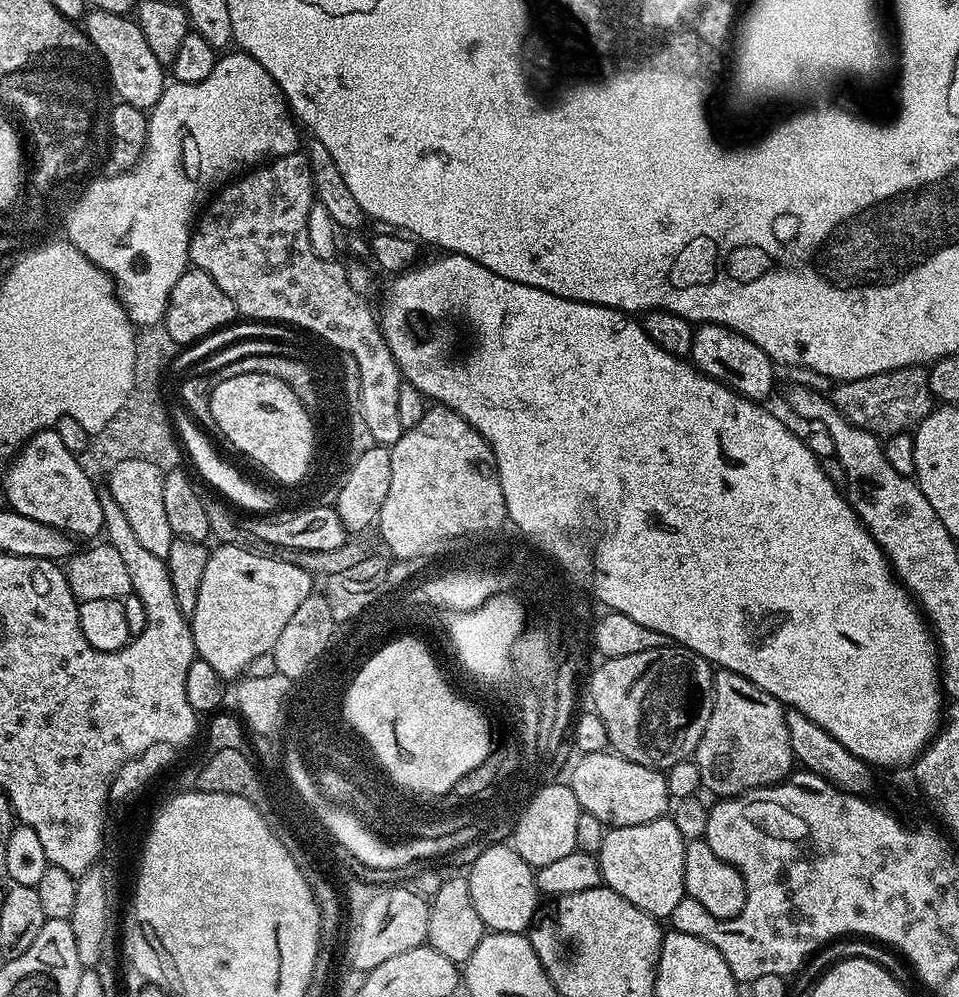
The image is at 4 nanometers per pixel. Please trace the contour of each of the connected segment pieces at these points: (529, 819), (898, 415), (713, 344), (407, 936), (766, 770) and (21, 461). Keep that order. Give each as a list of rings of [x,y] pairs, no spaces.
[[[548,783],[532,793],[520,809],[510,835],[511,847],[515,848],[516,853],[534,870],[576,851],[574,838],[578,814],[582,809],[572,787],[567,783],[558,783]]]
[[[923,367],[899,368],[893,372],[883,372],[871,378],[861,380],[846,380],[835,385],[830,392],[830,399],[835,408],[839,408],[841,414],[851,424],[864,428],[868,432],[881,438],[887,438],[899,434],[899,432],[911,433],[920,423],[934,411],[934,397],[928,385],[928,373]]]
[[[702,324],[693,331],[690,360],[696,371],[726,385],[737,396],[745,396],[748,400],[767,401],[776,384],[774,361],[758,346],[754,346],[750,338],[721,324]]]
[[[406,886],[380,888],[360,919],[355,921],[350,968],[368,973],[374,970],[374,966],[382,966],[382,962],[395,958],[397,954],[421,947],[428,938],[428,905],[425,897],[414,894]]]
[[[720,670],[713,675],[710,722],[706,722],[694,753],[701,785],[709,788],[713,797],[735,798],[751,788],[787,781],[794,771],[794,757],[785,711],[785,705],[742,674]]]
[[[55,430],[36,432],[24,441],[3,473],[2,489],[7,507],[26,518],[67,532],[73,538],[99,537],[104,531],[100,493],[97,485],[92,485],[91,478],[76,460],[79,460],[77,453],[66,450],[66,445],[62,438],[58,438]]]

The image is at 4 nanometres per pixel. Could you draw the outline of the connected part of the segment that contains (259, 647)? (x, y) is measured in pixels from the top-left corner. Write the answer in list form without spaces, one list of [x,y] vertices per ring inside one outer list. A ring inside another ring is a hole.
[[[221,544],[209,551],[198,606],[190,617],[197,657],[210,662],[226,682],[243,677],[254,658],[272,651],[294,610],[314,592],[314,577],[306,570],[298,570],[298,566],[290,566],[275,555],[259,556],[252,550]]]

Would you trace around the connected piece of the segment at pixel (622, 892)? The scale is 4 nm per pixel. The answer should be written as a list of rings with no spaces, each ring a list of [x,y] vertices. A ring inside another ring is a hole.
[[[671,818],[651,820],[638,826],[609,827],[602,838],[600,879],[626,902],[657,918],[671,917],[674,906],[686,899],[684,891],[684,840]]]

